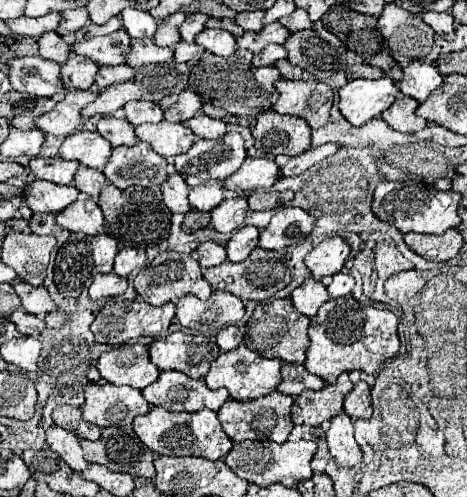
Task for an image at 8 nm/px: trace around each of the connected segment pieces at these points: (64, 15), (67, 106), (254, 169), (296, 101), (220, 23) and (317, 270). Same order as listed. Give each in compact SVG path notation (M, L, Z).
M84 7L80 9L68 9L60 13L60 29L74 33L76 29L84 27L88 23L88 11Z
M68 91L66 97L60 103L56 103L56 107L50 113L44 113L34 119L34 127L48 135L66 137L80 127L80 109L92 103L94 99L96 91Z
M248 157L242 167L224 179L224 189L228 191L252 191L260 187L270 187L280 179L278 165L272 159L252 159Z
M276 81L278 99L272 111L280 115L302 117L312 129L326 125L332 107L332 89L324 83L310 81Z
M210 19L210 21L206 23L206 27L224 29L224 31L228 31L228 33L232 33L234 37L238 37L238 35L244 33L244 29L240 29L240 25L236 25L232 19Z
M328 237L304 257L304 263L320 279L324 275L336 275L344 267L348 253L350 247L342 237Z

